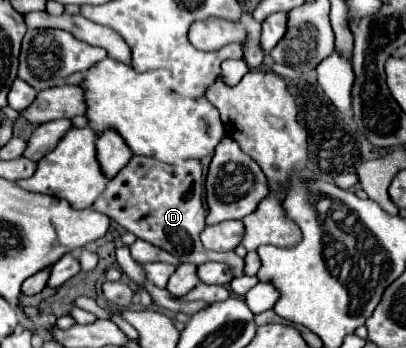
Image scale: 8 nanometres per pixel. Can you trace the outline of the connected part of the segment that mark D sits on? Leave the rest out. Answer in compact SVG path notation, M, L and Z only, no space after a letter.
M134 155L128 165L106 185L98 195L92 209L106 213L114 223L134 233L174 257L182 263L202 265L206 261L226 263L234 277L244 275L244 259L236 253L214 253L206 251L200 243L200 231L206 227L206 211L202 205L202 163L198 159L182 161L178 165L166 165L158 159Z

